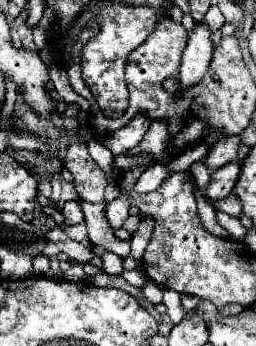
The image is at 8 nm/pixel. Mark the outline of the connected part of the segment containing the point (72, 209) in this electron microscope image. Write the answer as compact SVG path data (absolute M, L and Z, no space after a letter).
M67 202L67 204L61 208L61 212L63 212L67 224L81 224L81 222L83 222L83 212L81 212L81 208L79 208L79 202Z

